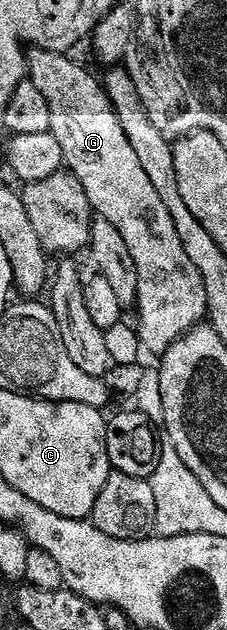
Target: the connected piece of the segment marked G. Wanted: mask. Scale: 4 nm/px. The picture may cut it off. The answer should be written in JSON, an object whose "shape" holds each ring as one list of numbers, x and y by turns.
{"shape":[[35,49,31,54,34,55,30,58,28,81,34,85,36,92,45,102,45,109,49,114,48,130,58,141,65,169,74,175,74,179,86,193,89,209,101,221,107,222,116,230,122,241,125,257,132,267,134,294,138,297,139,323,137,322,136,331,139,343,145,349,147,346,150,350,158,350,157,352,165,351,175,338,199,325,204,314,204,302,200,297,199,287,184,261,182,246,173,229,164,225,164,218,160,213,154,189,150,181,146,179,146,174,142,171,142,166,139,165,130,142,124,136,122,126,113,114,113,107,100,93,99,85,97,88,90,79,89,72,81,70,72,59,65,58,67,55,62,52]]}

